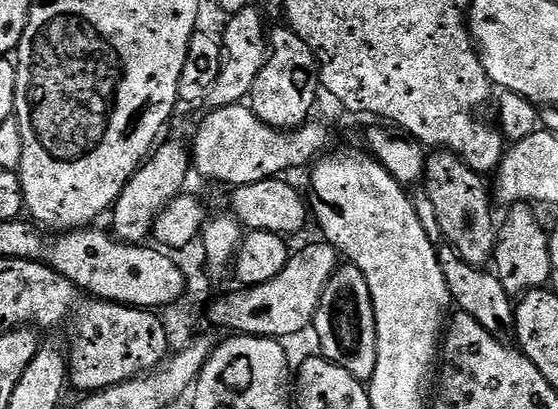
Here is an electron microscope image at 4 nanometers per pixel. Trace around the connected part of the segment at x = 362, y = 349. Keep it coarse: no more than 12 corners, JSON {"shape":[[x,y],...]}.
{"shape":[[339,265],[312,327],[321,357],[363,384],[377,324],[364,272]]}

